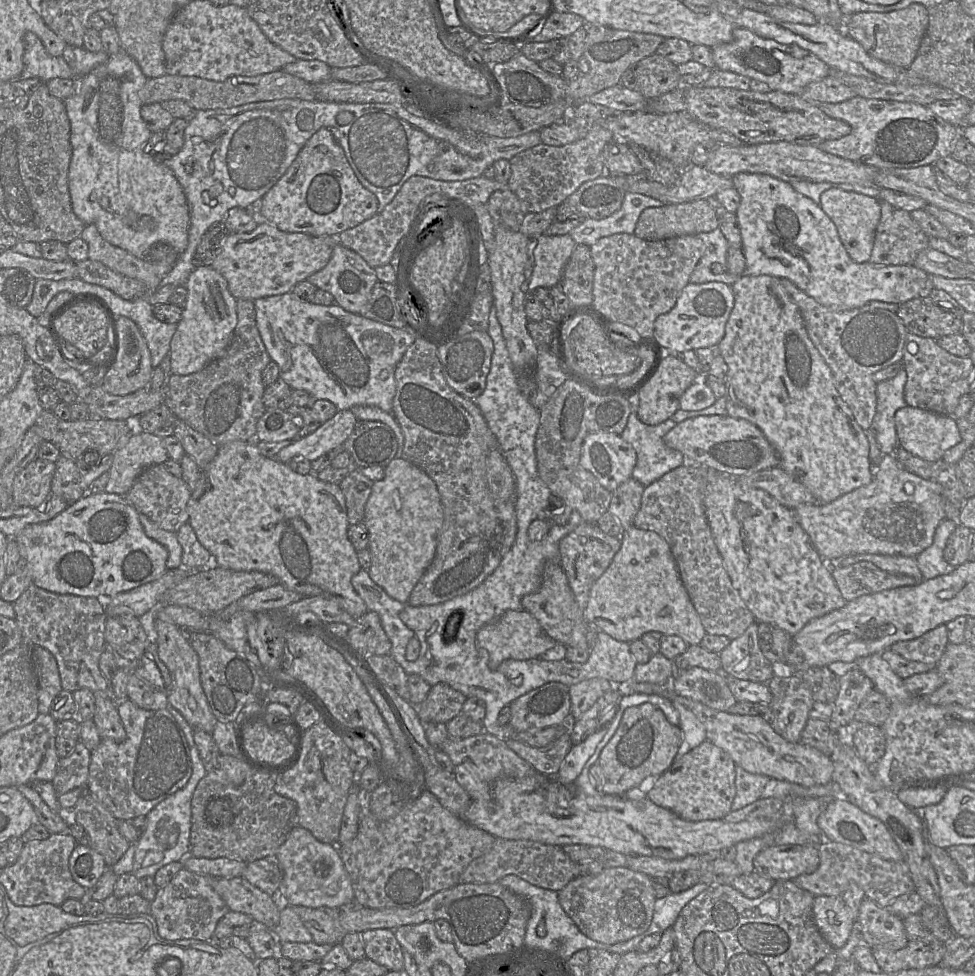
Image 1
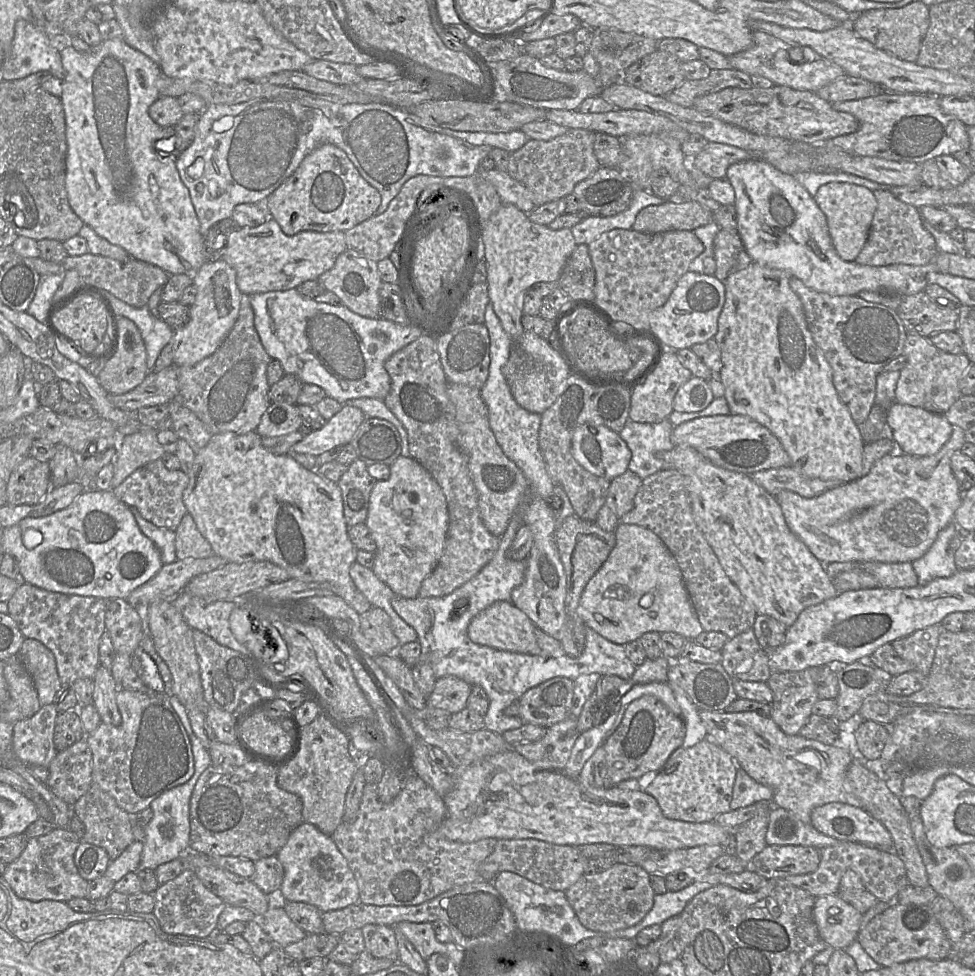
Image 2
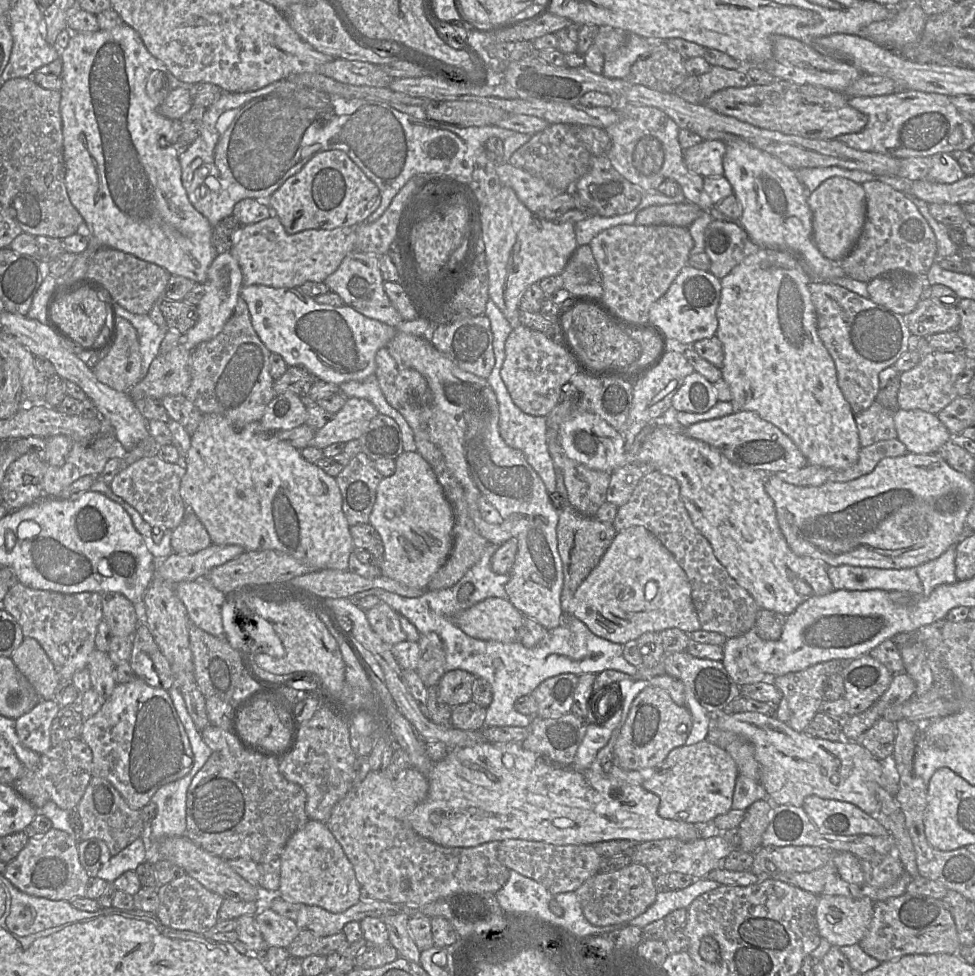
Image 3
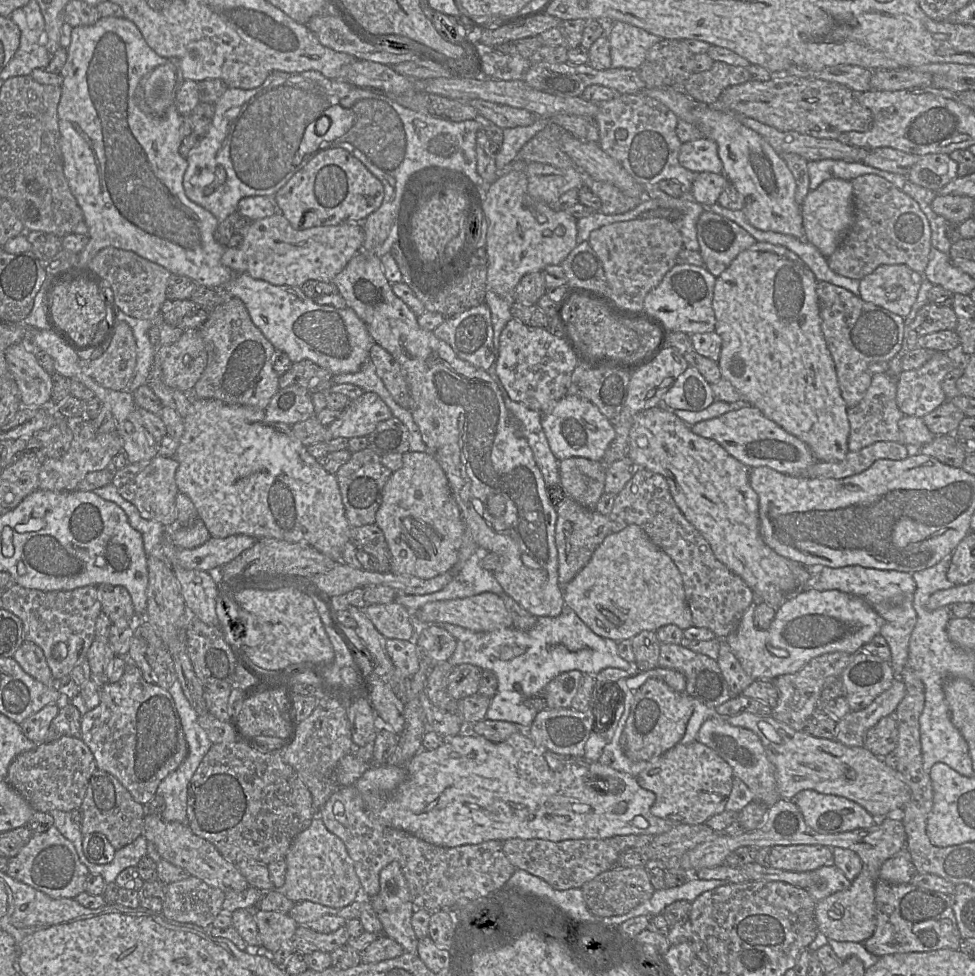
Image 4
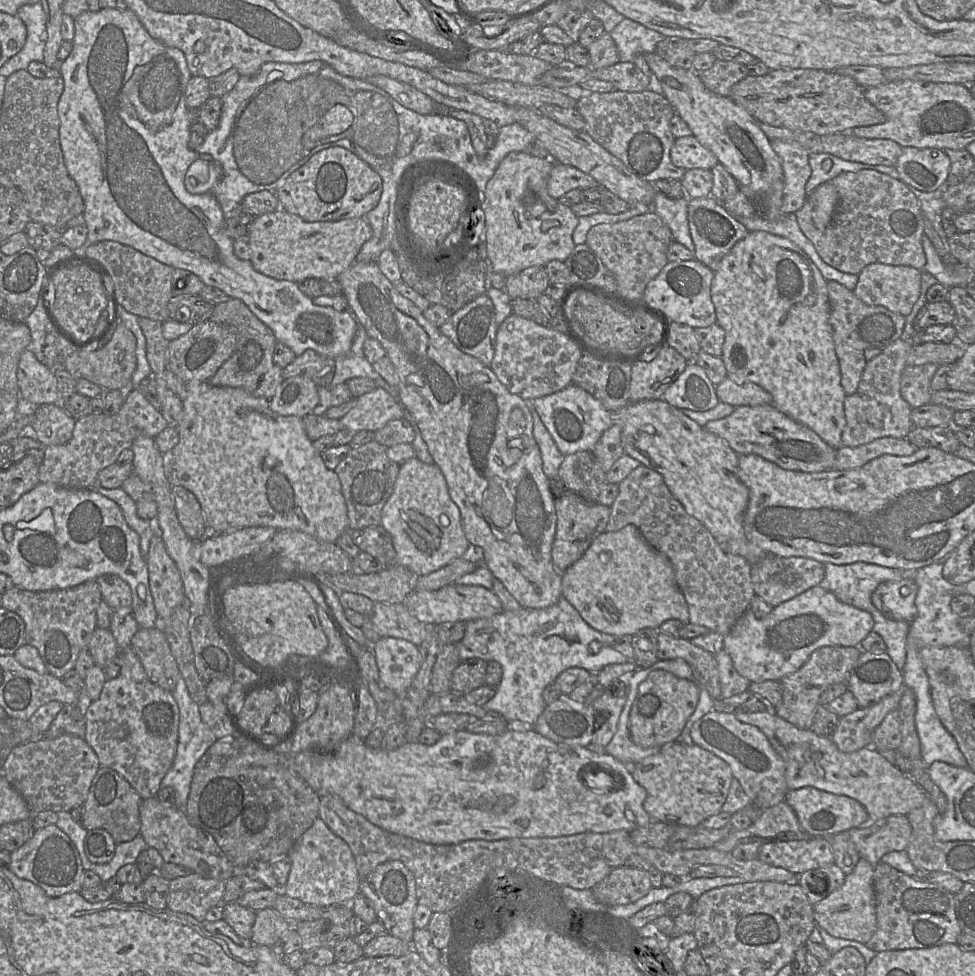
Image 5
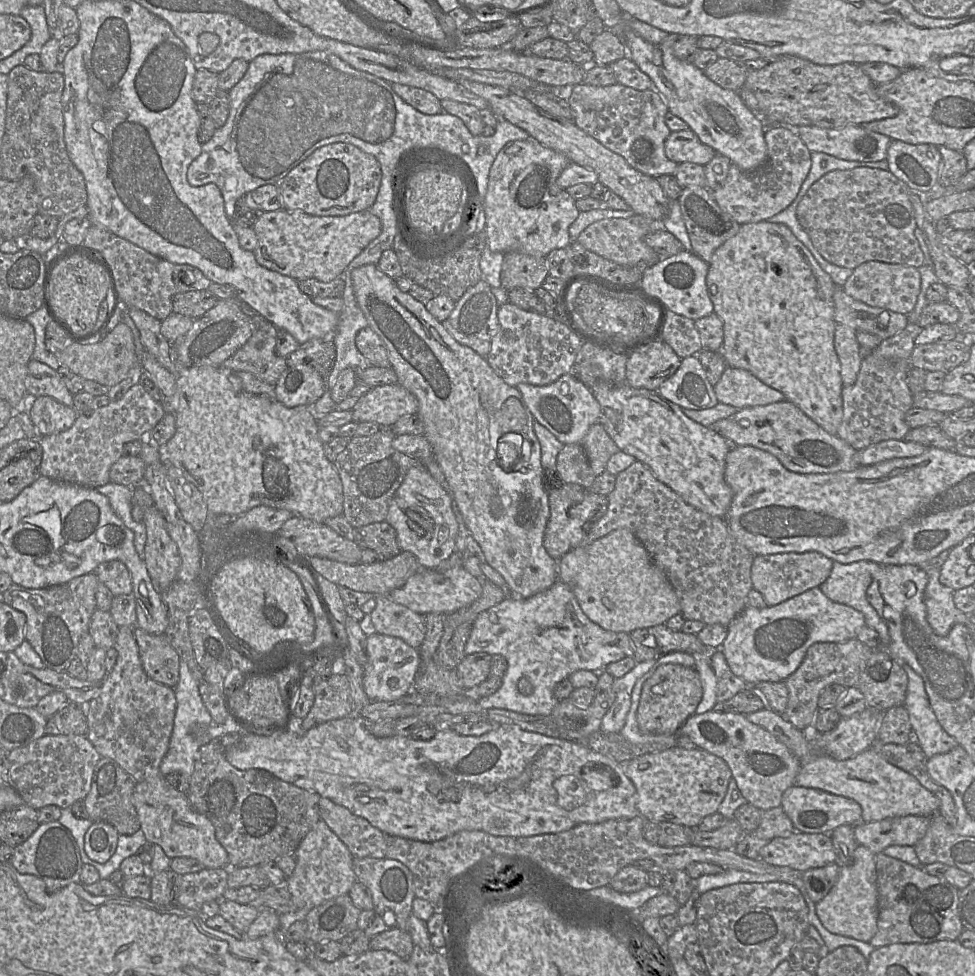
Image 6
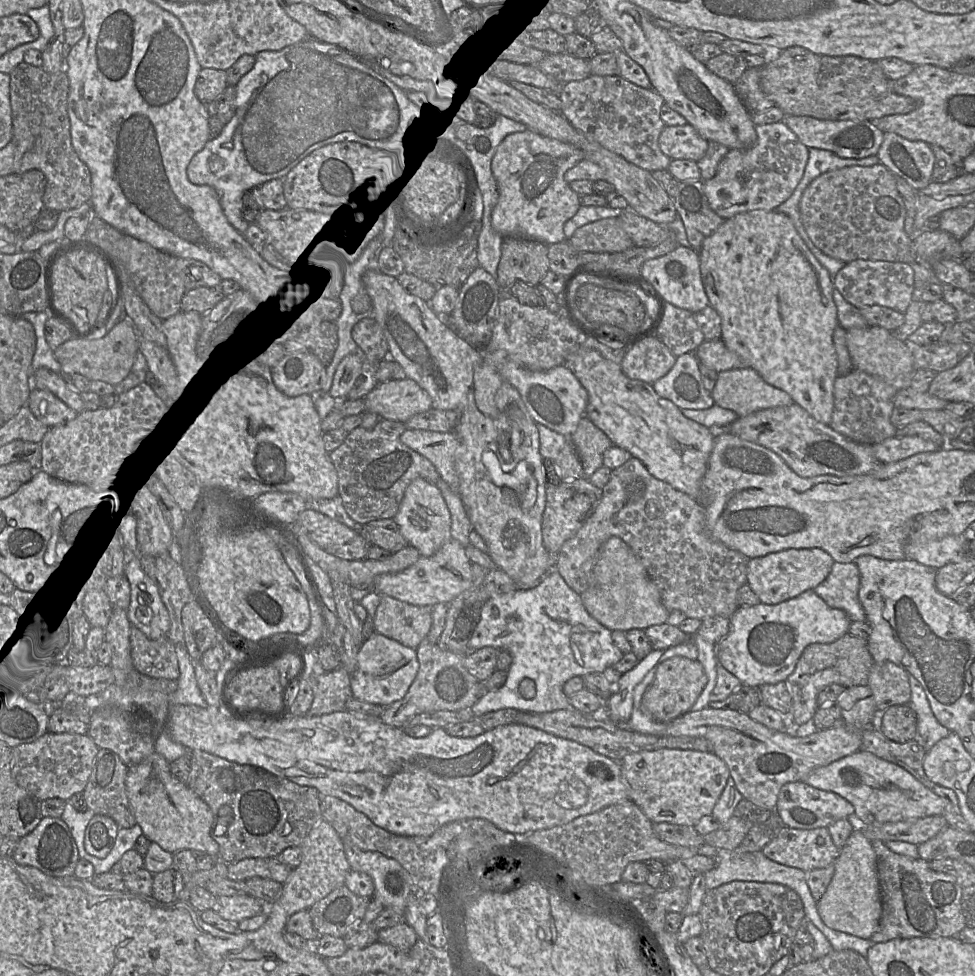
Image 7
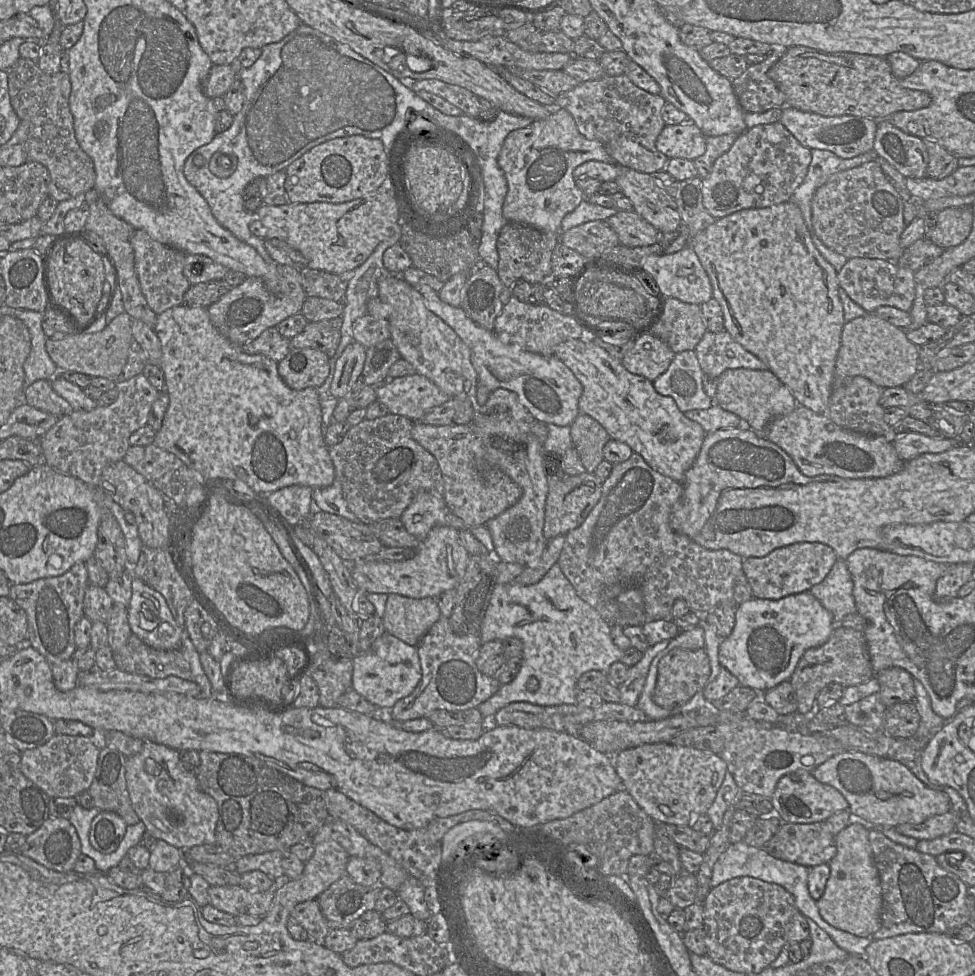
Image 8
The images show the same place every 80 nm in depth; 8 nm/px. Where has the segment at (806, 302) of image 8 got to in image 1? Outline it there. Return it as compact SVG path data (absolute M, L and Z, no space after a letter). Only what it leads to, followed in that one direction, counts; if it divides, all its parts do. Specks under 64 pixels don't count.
M743 274L731 287L734 294L734 306L725 326L724 337L718 344L721 355L728 368L723 382L725 385L724 397L726 398L727 415L734 418L746 419L759 427L775 447L780 458L779 466L802 483L813 495L817 503L830 503L856 488L868 485L873 478L874 466L869 459L870 448L866 433L856 422L850 408L841 399L834 385L829 366L810 340L801 313L797 305L782 287L780 278L769 275L753 276Z

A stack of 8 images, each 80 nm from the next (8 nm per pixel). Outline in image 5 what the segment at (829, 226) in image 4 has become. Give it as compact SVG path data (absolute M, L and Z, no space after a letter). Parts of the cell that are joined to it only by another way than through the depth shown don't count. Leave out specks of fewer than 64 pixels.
M823 183L808 194L808 201L812 205L812 219L815 227L823 231L832 222L838 202L839 194L831 183Z

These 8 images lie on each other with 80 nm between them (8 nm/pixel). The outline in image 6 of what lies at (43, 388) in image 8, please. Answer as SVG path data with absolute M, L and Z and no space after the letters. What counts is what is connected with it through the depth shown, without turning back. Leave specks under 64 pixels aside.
M50 396L32 398L26 408L40 437L68 430L78 415L73 407L68 407Z

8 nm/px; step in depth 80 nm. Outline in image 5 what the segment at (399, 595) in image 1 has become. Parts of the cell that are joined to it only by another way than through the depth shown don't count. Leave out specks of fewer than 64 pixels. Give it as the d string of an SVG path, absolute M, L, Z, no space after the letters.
M416 456L400 466L393 492L382 509L381 525L391 535L397 553L397 564L407 567L419 576L434 572L463 557L470 545L464 533L460 510L450 497L441 469L435 463L422 462Z

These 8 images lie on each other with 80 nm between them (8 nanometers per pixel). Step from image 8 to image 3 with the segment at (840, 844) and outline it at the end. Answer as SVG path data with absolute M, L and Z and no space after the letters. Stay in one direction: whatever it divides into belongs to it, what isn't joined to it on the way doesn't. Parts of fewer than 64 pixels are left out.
M866 895L857 899L845 896L819 896L815 909L818 933L833 946L842 947L859 943L869 928L873 912L874 902Z

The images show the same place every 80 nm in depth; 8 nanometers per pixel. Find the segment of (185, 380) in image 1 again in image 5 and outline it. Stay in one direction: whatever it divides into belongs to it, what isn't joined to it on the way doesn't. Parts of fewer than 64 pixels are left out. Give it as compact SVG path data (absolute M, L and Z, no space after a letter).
M229 298L215 305L209 320L232 328L236 335L236 347L208 382L213 386L242 388L255 397L270 401L284 380L283 369L273 362L277 340L271 329L259 320L243 301L236 298Z

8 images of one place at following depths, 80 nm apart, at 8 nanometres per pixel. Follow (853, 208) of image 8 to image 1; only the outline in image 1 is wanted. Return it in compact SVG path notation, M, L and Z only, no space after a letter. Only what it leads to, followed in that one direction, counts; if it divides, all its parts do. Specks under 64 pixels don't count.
M881 201L881 217L876 229L869 262L875 265L912 265L917 256L930 247L930 237L914 221L910 213Z

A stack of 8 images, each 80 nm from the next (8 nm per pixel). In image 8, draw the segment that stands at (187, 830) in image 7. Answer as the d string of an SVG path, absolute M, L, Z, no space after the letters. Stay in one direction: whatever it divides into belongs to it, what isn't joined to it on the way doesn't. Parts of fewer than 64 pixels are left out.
M151 741L143 742L141 752L126 758L125 779L132 808L146 830L157 840L163 840L182 851L193 846L217 844L215 837L218 820L217 803L200 788L196 775L183 766L180 751Z

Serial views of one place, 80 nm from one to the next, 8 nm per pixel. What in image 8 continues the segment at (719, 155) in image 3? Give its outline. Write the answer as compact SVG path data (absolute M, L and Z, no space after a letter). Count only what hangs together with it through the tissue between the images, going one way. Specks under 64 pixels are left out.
M690 119L675 125L665 125L656 139L656 148L671 158L695 160L705 153L706 141L700 128Z

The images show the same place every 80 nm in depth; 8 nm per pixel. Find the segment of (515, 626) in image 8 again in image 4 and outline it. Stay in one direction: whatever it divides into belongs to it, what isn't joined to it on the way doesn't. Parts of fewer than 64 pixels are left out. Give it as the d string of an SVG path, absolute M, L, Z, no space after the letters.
M565 605L556 617L537 617L535 626L522 631L507 627L488 632L474 632L464 627L442 622L424 623L413 618L415 633L411 639L417 645L418 636L430 625L439 625L456 639L454 653L448 659L453 667L472 664L492 671L498 680L497 692L491 699L486 719L511 722L522 730L528 729L538 712L525 705L525 700L542 691L561 673L578 670L584 675L597 675L606 668L633 669L633 664L618 654L617 642L595 634L569 606Z

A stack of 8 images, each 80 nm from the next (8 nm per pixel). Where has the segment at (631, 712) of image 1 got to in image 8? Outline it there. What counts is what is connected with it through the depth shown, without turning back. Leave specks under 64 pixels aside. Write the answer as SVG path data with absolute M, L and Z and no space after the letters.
M674 648L660 660L653 701L667 710L679 710L697 692L703 691L709 682L710 674L710 661L704 648L698 650Z

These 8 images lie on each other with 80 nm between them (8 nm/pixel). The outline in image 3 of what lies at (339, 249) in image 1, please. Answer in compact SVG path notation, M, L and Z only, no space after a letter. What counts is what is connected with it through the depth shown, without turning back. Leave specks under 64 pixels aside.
M353 250L345 256L337 270L329 275L324 284L331 292L338 294L345 305L370 319L397 328L403 319L391 304L384 291L384 280L379 268L379 256Z

